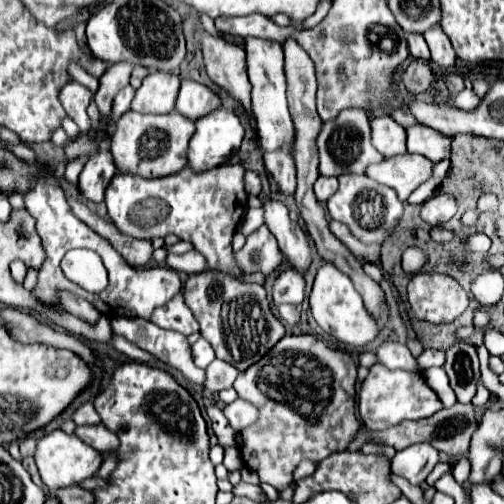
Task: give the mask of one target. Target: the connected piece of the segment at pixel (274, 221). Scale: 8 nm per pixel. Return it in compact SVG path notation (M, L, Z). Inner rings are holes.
M266 201L264 203L264 223L278 239L278 245L288 261L292 261L294 269L304 275L306 267L310 265L310 245L306 233L300 229L298 223L290 221L288 209L282 201Z

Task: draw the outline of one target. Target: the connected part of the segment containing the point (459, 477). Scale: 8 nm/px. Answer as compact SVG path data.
M468 457L456 459L456 463L452 467L452 475L454 475L456 483L460 483L460 485L464 485L468 481L468 477L470 477L470 461L468 461Z

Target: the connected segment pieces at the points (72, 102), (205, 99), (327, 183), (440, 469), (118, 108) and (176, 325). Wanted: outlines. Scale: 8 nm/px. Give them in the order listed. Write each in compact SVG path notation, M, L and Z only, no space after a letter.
M70 81L62 87L60 103L82 131L90 129L90 119L86 115L86 107L90 105L90 101L92 101L92 93L88 87L84 87L76 81Z
M192 79L182 81L182 87L176 99L176 111L180 115L184 115L190 121L196 121L218 107L220 107L220 97L214 91L210 91L206 85L196 83Z
M318 177L316 183L314 183L314 193L318 197L320 203L326 203L328 197L334 193L334 189L338 189L338 181L336 177Z
M438 462L431 473L428 475L426 482L429 486L434 486L434 483L451 469L448 463Z
M126 85L116 97L114 97L114 105L112 105L112 117L118 119L122 113L126 113L130 109L130 103L134 99L134 89L132 85Z
M178 293L170 303L166 303L162 309L154 311L152 323L156 323L162 329L178 331L182 335L192 335L198 331L198 321L182 301L182 293Z

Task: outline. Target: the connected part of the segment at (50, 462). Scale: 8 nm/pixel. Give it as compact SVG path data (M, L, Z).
M52 431L46 437L42 437L38 441L38 449L36 449L36 465L42 477L42 483L54 491L54 489L62 489L62 487L70 487L70 485L78 485L84 479L90 479L98 473L104 457L102 453L98 453L94 447L86 445L80 437L76 435L68 435L64 431Z

